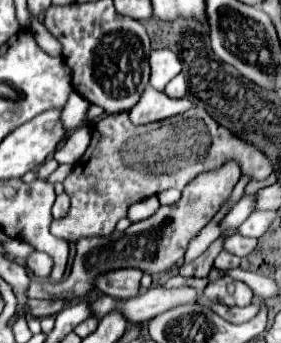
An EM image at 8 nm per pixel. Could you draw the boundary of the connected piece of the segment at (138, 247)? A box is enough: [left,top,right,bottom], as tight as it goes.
[27,160,241,300]

